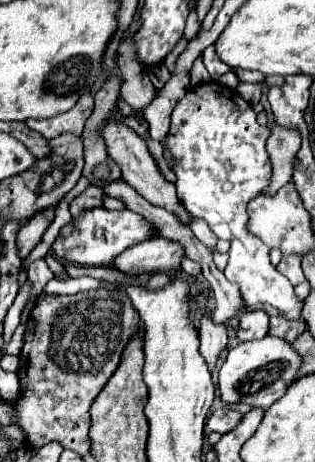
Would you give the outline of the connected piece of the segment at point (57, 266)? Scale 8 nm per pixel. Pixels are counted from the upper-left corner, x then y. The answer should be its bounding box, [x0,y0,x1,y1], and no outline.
[46,252,68,280]

